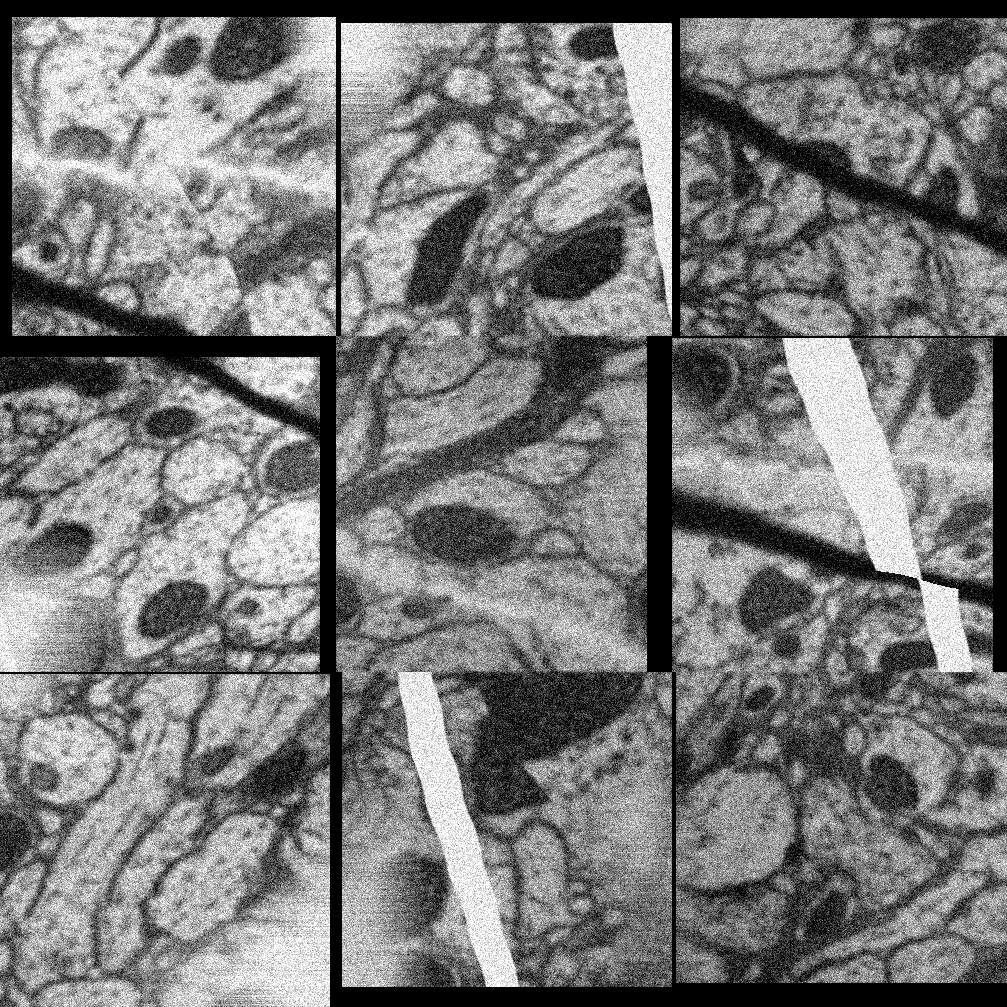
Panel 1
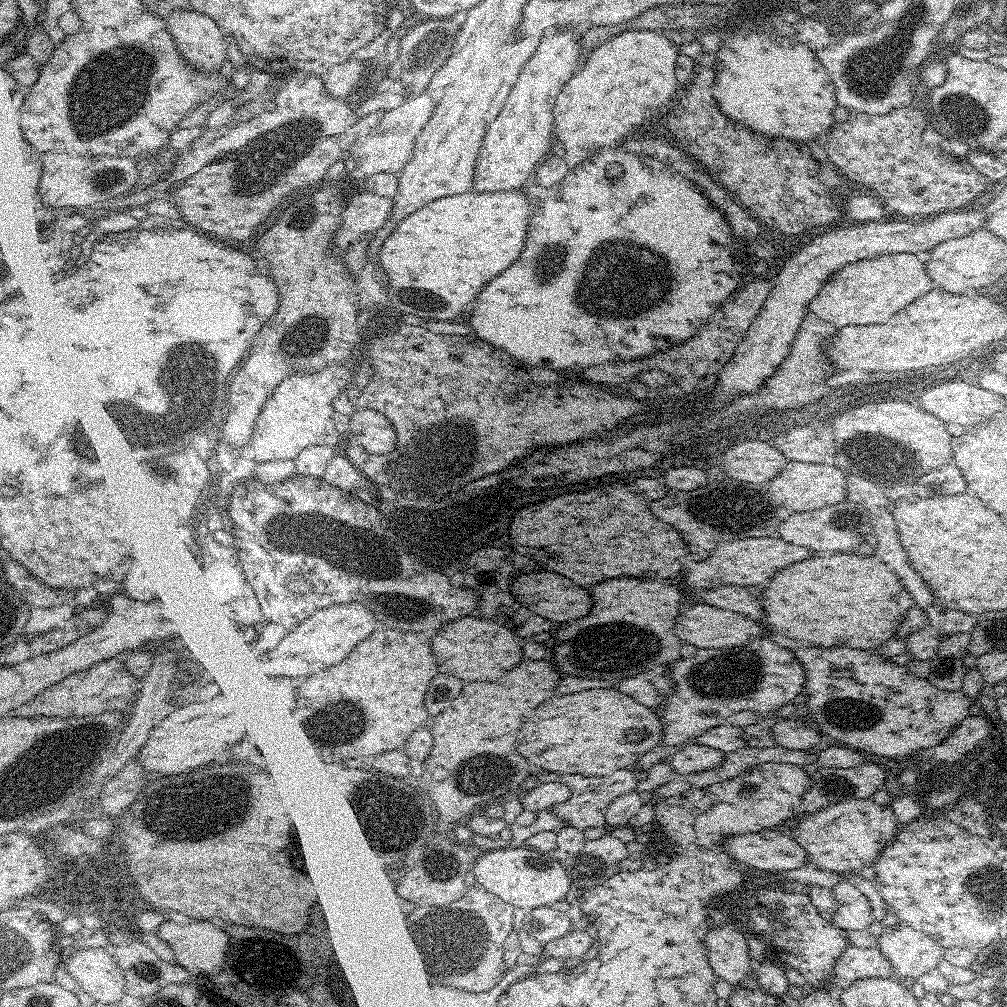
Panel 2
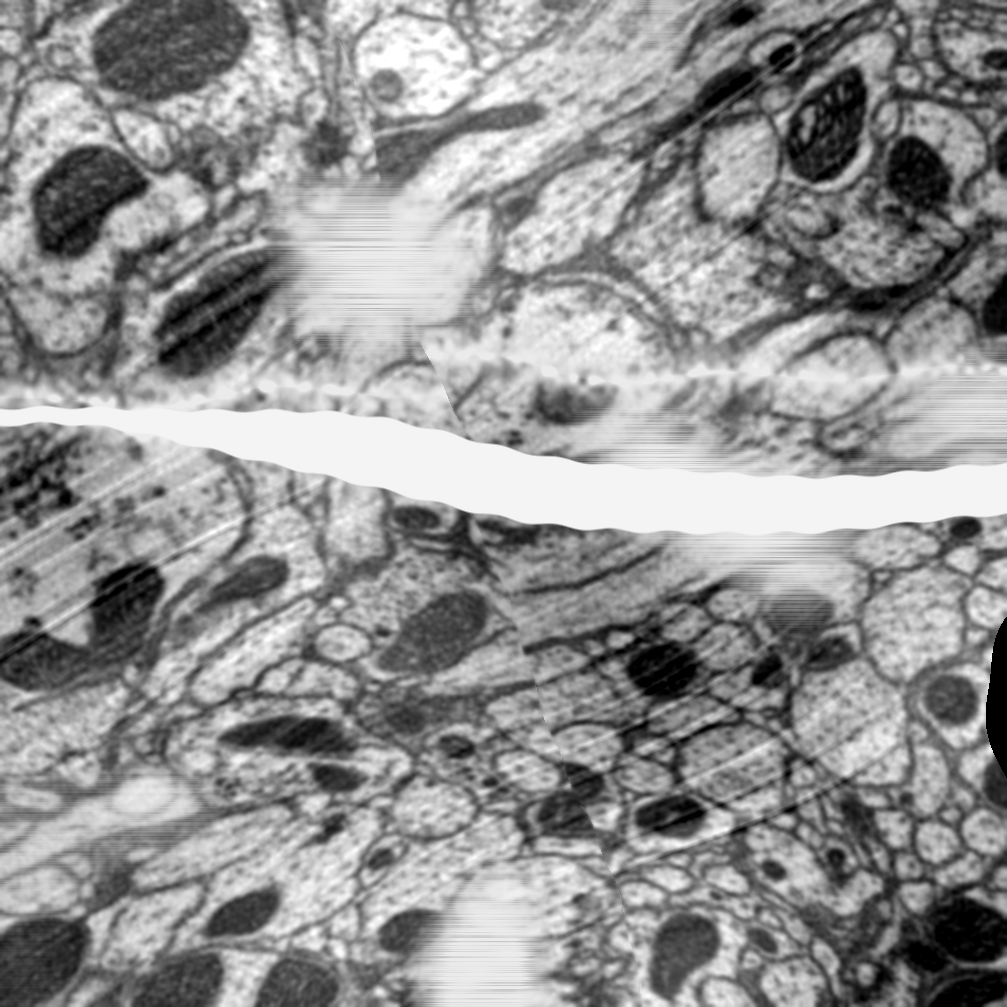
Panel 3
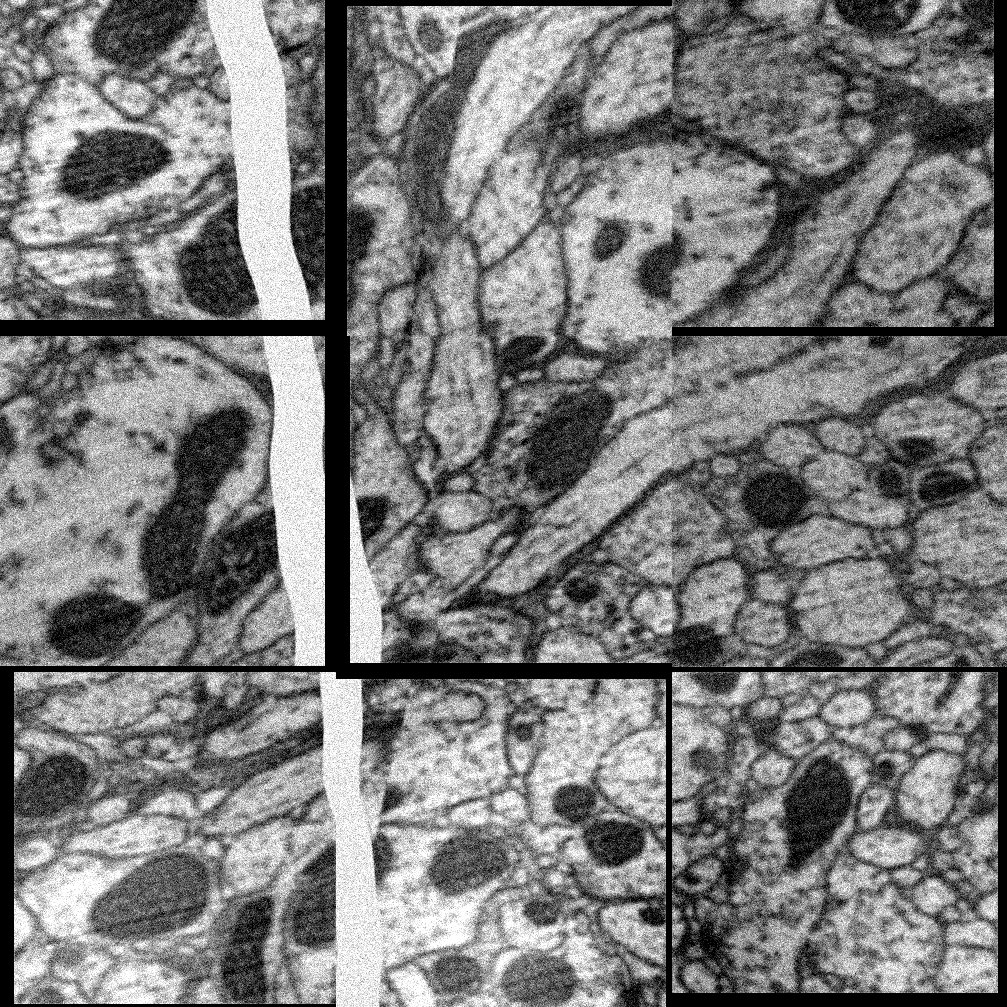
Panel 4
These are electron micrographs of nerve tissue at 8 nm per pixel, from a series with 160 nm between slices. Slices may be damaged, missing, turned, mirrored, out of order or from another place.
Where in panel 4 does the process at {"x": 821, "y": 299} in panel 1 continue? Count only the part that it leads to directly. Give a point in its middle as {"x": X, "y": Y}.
{"x": 891, "y": 848}

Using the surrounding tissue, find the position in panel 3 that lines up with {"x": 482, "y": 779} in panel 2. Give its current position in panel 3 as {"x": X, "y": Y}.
{"x": 409, "y": 942}

